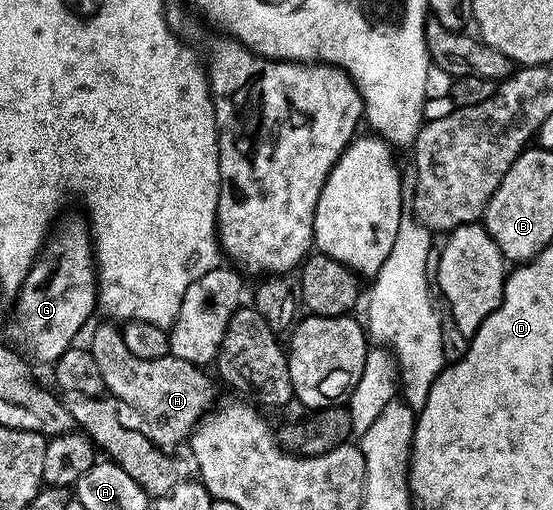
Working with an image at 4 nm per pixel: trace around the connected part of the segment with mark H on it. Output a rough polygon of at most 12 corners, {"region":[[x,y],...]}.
{"region":[[119,325],[86,342],[104,389],[153,444],[185,441],[213,409],[201,367],[138,360]]}

